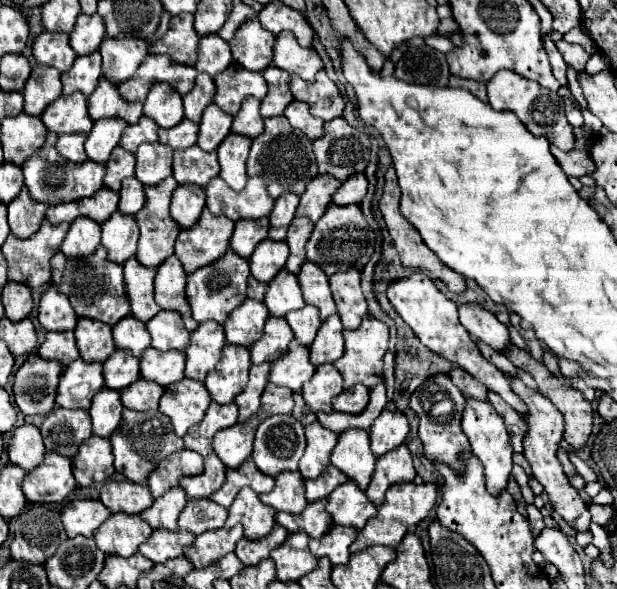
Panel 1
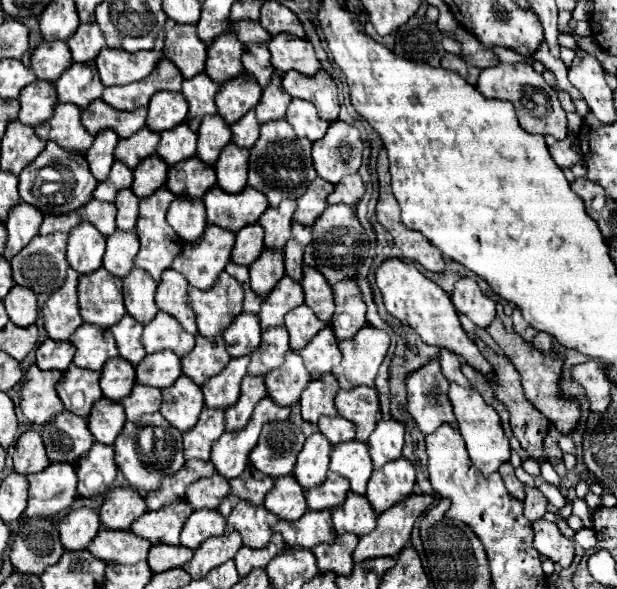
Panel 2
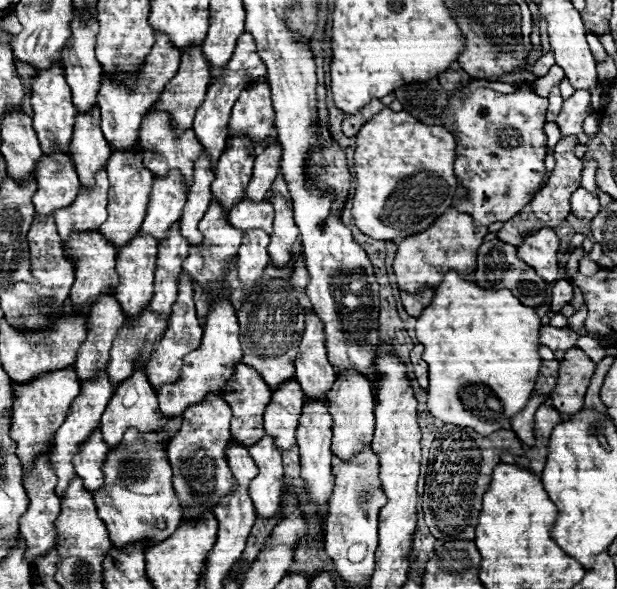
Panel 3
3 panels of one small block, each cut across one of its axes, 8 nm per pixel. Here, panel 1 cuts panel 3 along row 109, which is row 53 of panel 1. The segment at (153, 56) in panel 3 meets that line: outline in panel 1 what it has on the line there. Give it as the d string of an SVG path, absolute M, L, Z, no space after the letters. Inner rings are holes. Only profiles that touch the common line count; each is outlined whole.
M106 38L100 44L100 54L104 78L118 86L136 74L136 70L150 52L146 40Z

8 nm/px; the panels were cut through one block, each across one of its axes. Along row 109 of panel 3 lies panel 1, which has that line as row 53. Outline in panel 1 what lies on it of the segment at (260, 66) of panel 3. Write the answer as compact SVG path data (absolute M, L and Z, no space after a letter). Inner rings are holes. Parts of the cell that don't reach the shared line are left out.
M218 34L200 38L198 62L196 62L198 72L216 76L216 74L224 72L224 68L228 68L230 64L232 64L232 52L228 48L228 42L220 40Z

